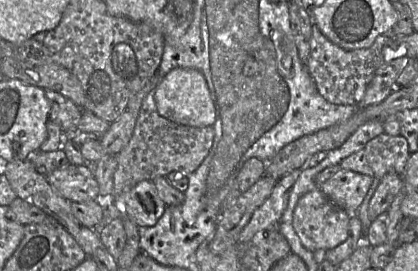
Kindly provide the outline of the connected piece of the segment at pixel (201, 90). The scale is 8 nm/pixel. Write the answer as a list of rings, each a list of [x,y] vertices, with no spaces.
[[[174,68],[158,82],[154,99],[158,113],[178,124],[205,127],[212,126],[216,120],[214,102],[203,74],[192,68]]]

